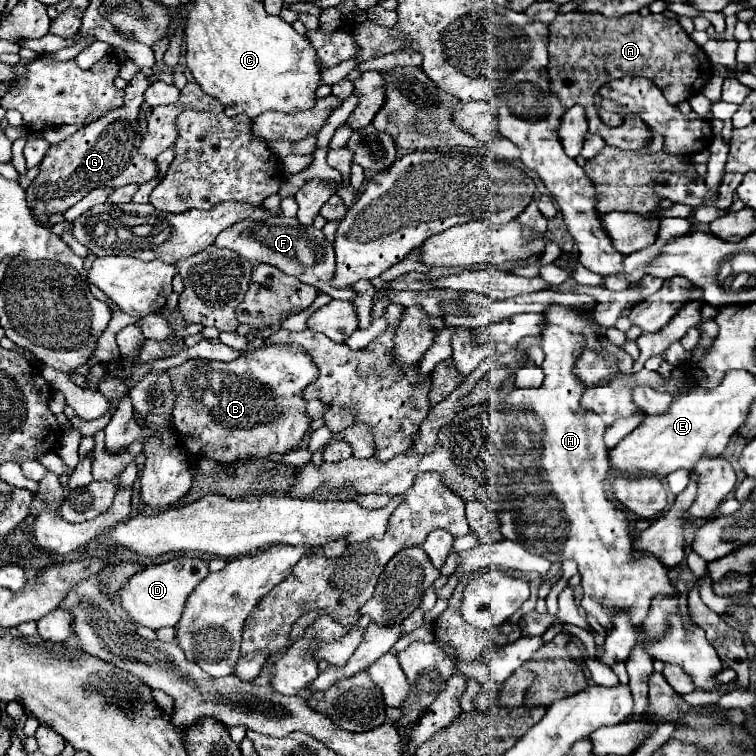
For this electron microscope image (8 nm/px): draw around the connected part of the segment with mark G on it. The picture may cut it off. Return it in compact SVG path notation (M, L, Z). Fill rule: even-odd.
M139 70L125 86L125 104L119 110L111 110L107 116L79 128L71 138L49 148L41 162L41 172L27 188L27 206L39 224L47 224L51 214L63 214L93 188L101 186L127 186L145 184L157 176L157 164L139 156L139 108L149 82Z

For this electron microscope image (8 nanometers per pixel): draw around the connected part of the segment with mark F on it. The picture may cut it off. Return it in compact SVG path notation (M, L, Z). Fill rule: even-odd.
M275 216L269 220L263 220L255 224L255 220L243 220L235 224L235 228L227 228L221 232L219 240L215 240L219 248L229 248L233 252L239 252L239 256L251 260L253 264L271 264L279 268L281 272L299 278L303 284L309 284L317 288L319 292L329 294L331 298L339 300L355 300L357 292L353 288L335 288L331 286L331 278L335 274L335 252L333 244L325 238L323 230L317 230L313 226L299 224L297 218L287 216Z

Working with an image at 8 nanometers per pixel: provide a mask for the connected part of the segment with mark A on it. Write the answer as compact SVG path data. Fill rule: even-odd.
M569 12L559 14L549 28L547 72L553 82L551 92L559 96L563 110L569 110L575 104L593 110L599 88L607 80L631 72L655 80L671 104L689 100L711 78L711 64L705 52L689 38L677 20L667 18L665 14L627 14L607 18L603 14Z

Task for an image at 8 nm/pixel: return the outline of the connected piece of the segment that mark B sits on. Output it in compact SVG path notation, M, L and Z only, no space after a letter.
M261 346L247 350L233 362L219 360L187 360L181 366L169 368L167 376L171 378L175 392L173 408L173 428L179 434L179 440L195 458L211 458L217 462L233 462L245 458L265 458L273 452L285 454L293 450L303 434L307 432L311 420L305 414L305 400L301 396L303 388L315 380L319 370L311 364L311 356L295 346Z

